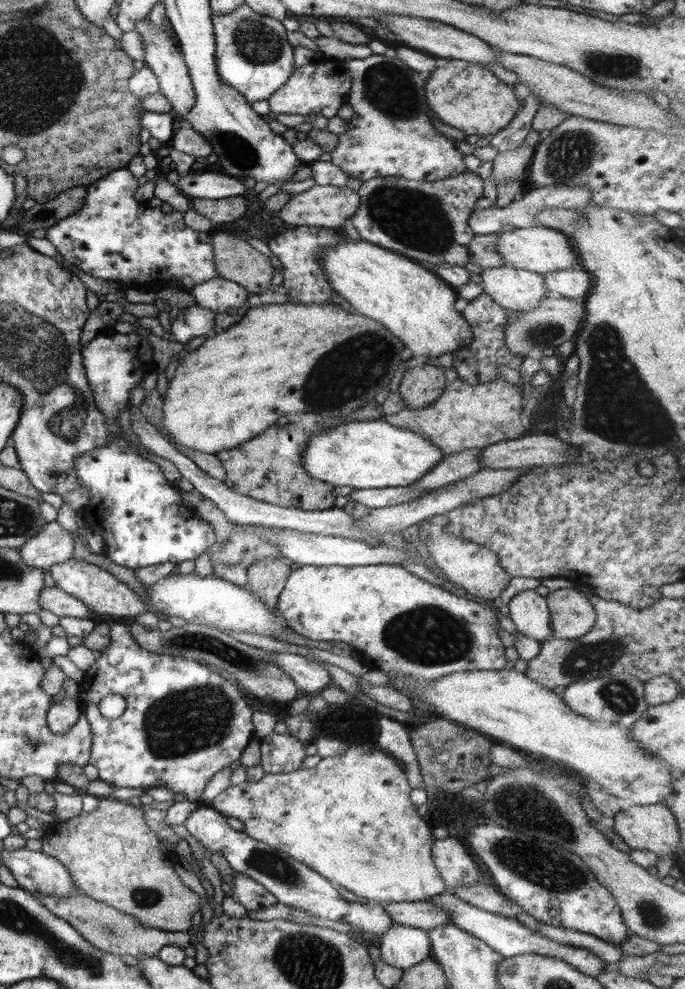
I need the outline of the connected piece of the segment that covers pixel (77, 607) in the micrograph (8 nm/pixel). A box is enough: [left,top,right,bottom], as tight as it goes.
[39,587,90,619]

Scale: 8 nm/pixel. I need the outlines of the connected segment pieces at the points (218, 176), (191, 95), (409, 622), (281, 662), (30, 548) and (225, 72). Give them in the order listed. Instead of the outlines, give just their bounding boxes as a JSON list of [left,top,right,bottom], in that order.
[[176,170,248,200],[134,18,196,117],[277,565,507,681],[273,652,334,694],[20,522,74,570],[212,5,296,103]]

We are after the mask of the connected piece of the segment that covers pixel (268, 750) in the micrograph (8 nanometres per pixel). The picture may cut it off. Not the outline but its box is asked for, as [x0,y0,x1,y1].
[260,733,305,774]

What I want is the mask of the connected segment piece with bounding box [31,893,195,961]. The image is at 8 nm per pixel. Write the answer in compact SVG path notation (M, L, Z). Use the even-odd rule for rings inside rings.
M31 893L31 895L38 898L58 918L63 918L68 924L72 925L90 945L113 956L128 955L140 961L144 957L157 957L159 950L164 948L164 946L176 946L184 949L195 945L193 931L168 932L144 926L142 922L136 920L132 915L120 912L117 908L108 906L105 902L100 902L82 893L60 898L42 893Z

